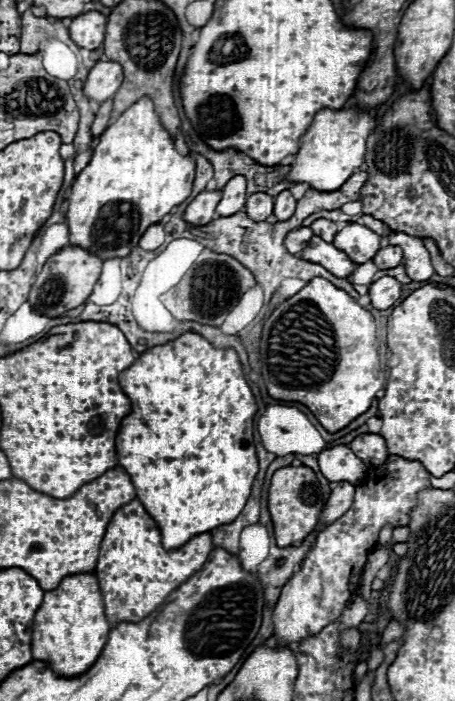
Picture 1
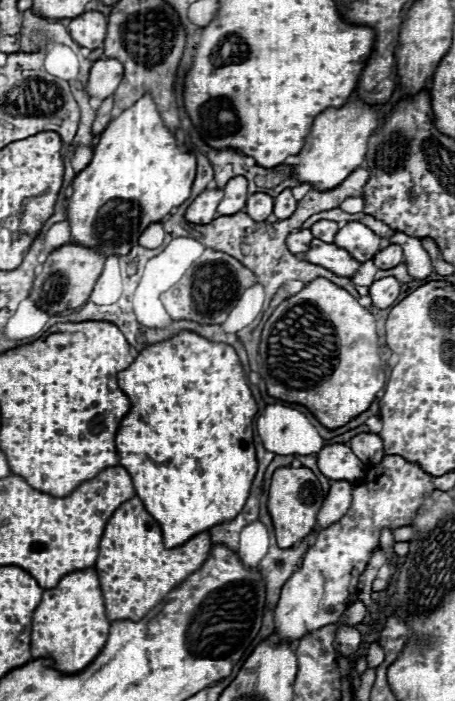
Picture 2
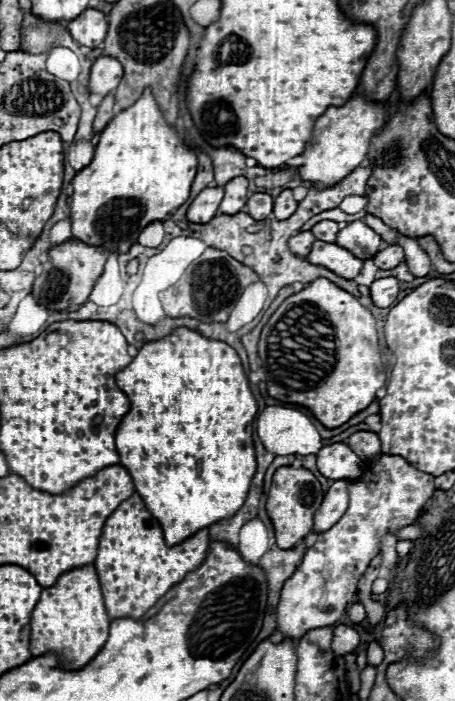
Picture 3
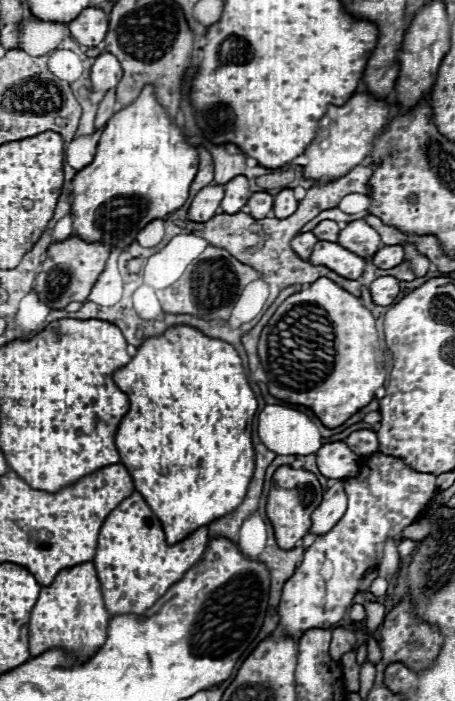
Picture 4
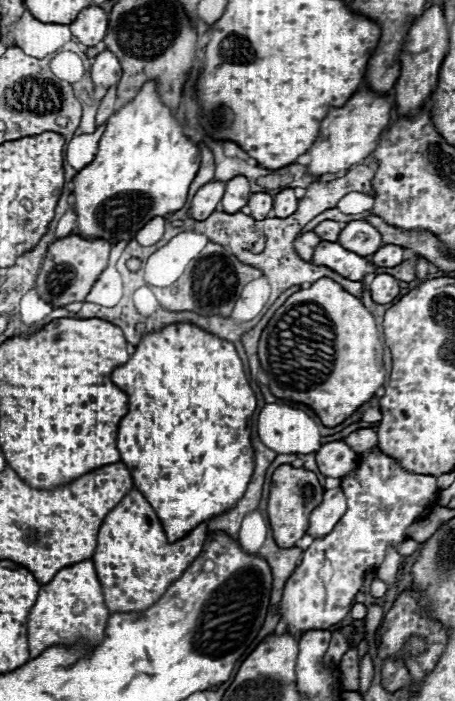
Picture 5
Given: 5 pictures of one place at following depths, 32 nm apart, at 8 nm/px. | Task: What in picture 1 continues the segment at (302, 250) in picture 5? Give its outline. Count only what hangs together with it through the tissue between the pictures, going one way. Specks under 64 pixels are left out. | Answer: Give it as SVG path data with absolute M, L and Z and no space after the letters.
M302 226L302 228L296 228L296 230L292 230L292 232L286 234L286 238L284 238L284 246L286 246L288 252L298 254L298 252L304 250L304 244L308 244L310 238L312 238L312 230Z

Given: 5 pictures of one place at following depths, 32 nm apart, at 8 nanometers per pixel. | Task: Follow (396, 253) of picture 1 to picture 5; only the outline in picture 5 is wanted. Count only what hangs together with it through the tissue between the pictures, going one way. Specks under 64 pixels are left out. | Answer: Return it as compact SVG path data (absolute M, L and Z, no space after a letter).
M382 246L378 252L372 256L372 264L378 268L394 268L400 262L404 262L404 248L402 246Z

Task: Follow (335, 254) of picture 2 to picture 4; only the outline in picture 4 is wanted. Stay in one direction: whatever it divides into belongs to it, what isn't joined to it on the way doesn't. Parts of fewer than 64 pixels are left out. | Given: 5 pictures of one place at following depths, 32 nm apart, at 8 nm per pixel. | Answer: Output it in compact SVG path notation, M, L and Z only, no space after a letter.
M316 242L314 250L310 254L310 262L316 266L326 266L332 272L348 278L348 280L356 280L358 276L362 276L366 260L352 254L350 250L342 248L336 242Z

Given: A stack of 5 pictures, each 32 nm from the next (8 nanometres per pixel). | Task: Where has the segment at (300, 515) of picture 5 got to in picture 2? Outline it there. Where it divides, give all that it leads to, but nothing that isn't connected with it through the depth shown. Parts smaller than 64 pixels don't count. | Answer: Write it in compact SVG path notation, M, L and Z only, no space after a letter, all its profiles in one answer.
M278 468L274 472L268 492L268 512L272 516L274 534L280 548L294 546L314 530L322 502L324 502L324 492L320 488L316 474L310 468Z

